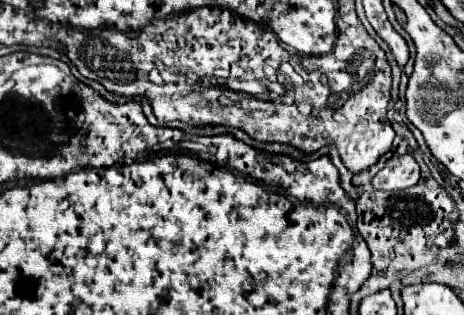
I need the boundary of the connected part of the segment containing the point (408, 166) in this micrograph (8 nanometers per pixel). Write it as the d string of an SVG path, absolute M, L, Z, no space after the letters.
M412 154L392 156L384 168L372 178L376 190L404 190L420 180L420 168Z

